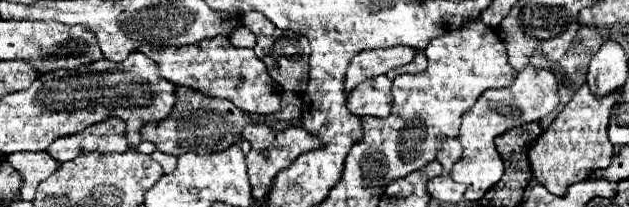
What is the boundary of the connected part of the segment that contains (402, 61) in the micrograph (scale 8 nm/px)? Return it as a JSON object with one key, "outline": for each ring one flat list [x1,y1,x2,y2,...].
{"outline":[[395,46,387,50,365,50,353,58,347,70,347,80,345,80,345,92,353,90,359,82,367,78,375,78,379,74,387,74,391,68,405,66,413,60,415,50,409,46]]}

